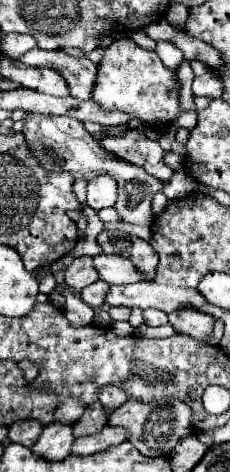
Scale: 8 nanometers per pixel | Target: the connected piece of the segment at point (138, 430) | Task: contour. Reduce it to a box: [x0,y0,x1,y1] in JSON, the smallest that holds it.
[110,398,192,456]

